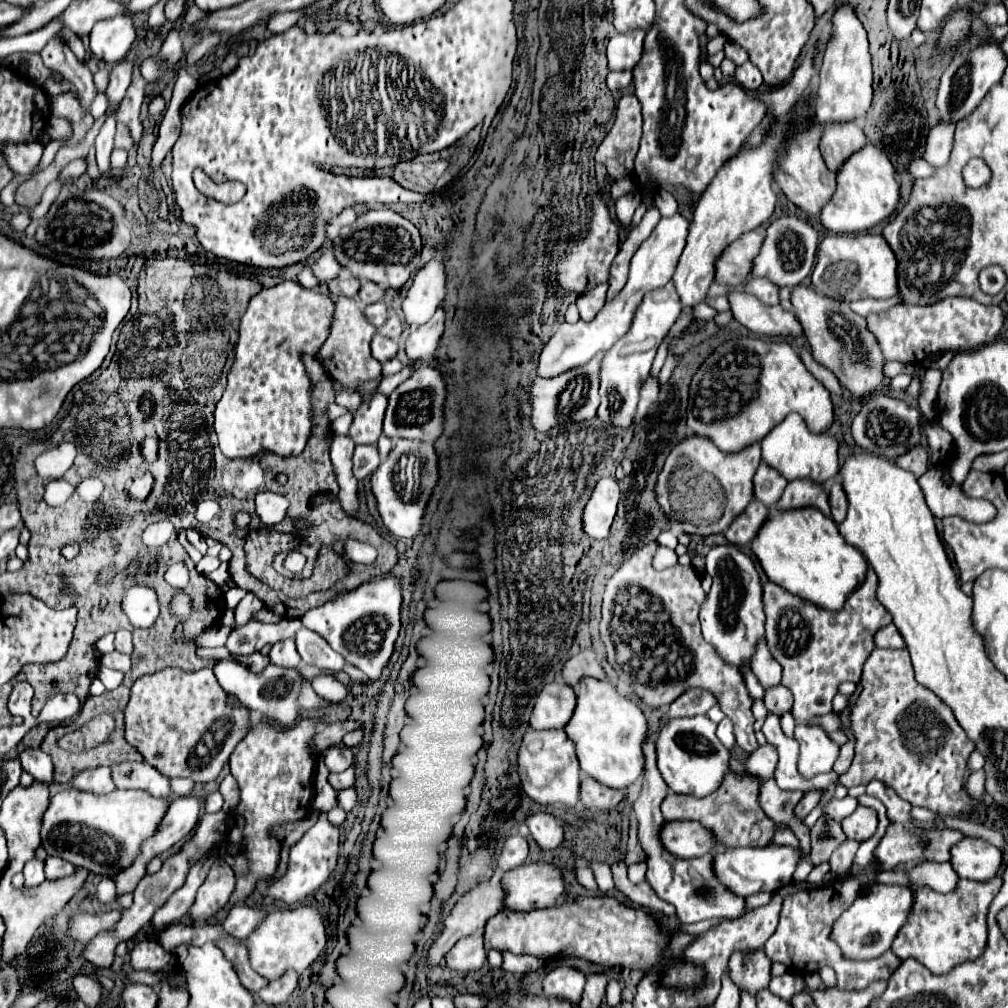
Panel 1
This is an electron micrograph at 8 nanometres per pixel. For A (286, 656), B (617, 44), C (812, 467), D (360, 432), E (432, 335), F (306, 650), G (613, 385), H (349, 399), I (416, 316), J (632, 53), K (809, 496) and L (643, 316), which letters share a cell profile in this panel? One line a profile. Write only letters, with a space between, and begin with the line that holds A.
A
B J
C
D
E
F
G L
H
I
K

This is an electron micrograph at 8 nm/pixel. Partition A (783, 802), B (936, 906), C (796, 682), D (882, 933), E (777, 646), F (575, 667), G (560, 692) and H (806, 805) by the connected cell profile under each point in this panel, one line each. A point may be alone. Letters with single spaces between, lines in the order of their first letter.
A
B
C E
D
F
G
H

